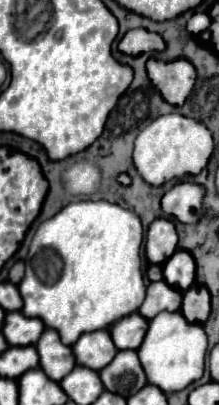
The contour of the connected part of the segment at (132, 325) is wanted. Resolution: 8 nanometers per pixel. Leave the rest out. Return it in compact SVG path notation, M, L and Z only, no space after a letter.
M134 312L134 314L118 320L110 328L110 334L112 334L112 340L118 350L136 350L142 344L146 330L148 330L148 320L142 318L142 314Z

